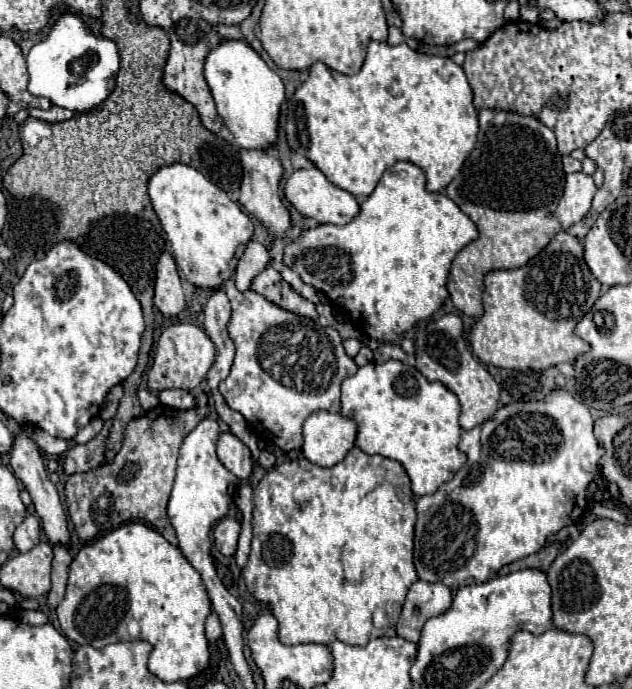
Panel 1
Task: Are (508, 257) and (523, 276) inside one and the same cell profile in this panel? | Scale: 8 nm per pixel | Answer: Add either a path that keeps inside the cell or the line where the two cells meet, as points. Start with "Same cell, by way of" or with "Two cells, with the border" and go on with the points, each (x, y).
Two cells, with the border (476, 320), (484, 314), (482, 301), (485, 291), (484, 277), (492, 271), (523, 267), (552, 241), (556, 233), (562, 230)

